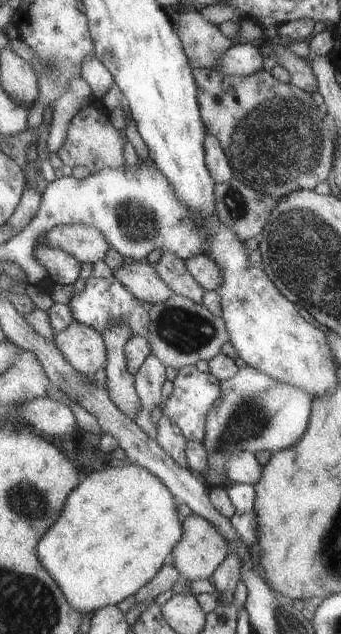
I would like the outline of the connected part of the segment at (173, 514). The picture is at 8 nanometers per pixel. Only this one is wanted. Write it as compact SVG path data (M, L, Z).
M130 462L113 463L113 466L105 468L103 471L96 471L88 474L84 480L71 492L71 496L68 497L67 504L64 505L63 513L56 521L56 524L52 526L52 530L49 530L39 542L38 554L43 565L48 569L48 572L56 579L56 582L60 585L63 593L66 595L68 602L84 616L94 614L98 609L105 606L120 604L122 600L126 600L128 596L136 594L142 587L145 587L163 568L168 558L168 554L172 553L175 546L179 544L180 539L183 537L183 520L178 517L178 505L179 501L176 496L172 494L172 491L168 488L168 485L155 474L152 474L147 468L143 466L132 464Z

